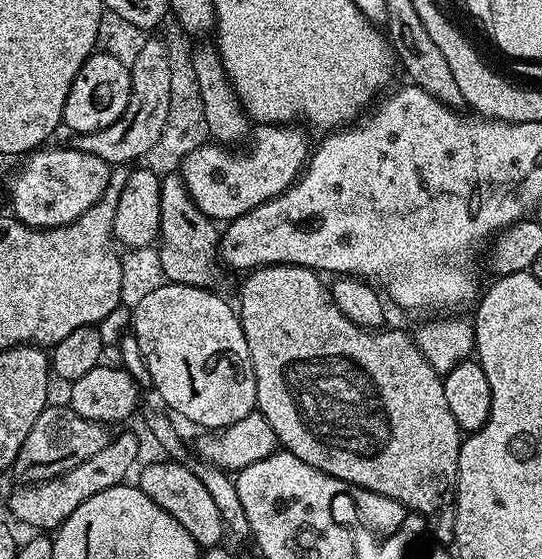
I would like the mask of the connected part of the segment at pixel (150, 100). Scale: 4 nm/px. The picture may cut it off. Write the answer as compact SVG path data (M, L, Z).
M157 36L146 37L143 48L139 51L133 66L129 67L129 79L131 80L131 92L127 100L127 108L123 115L115 123L108 125L107 128L97 129L95 132L76 135L73 148L77 151L88 152L97 156L110 166L128 165L133 160L144 159L146 152L153 144L160 141L161 135L165 130L168 120L168 112L171 108L171 72L173 64L168 58L168 48L166 43Z

